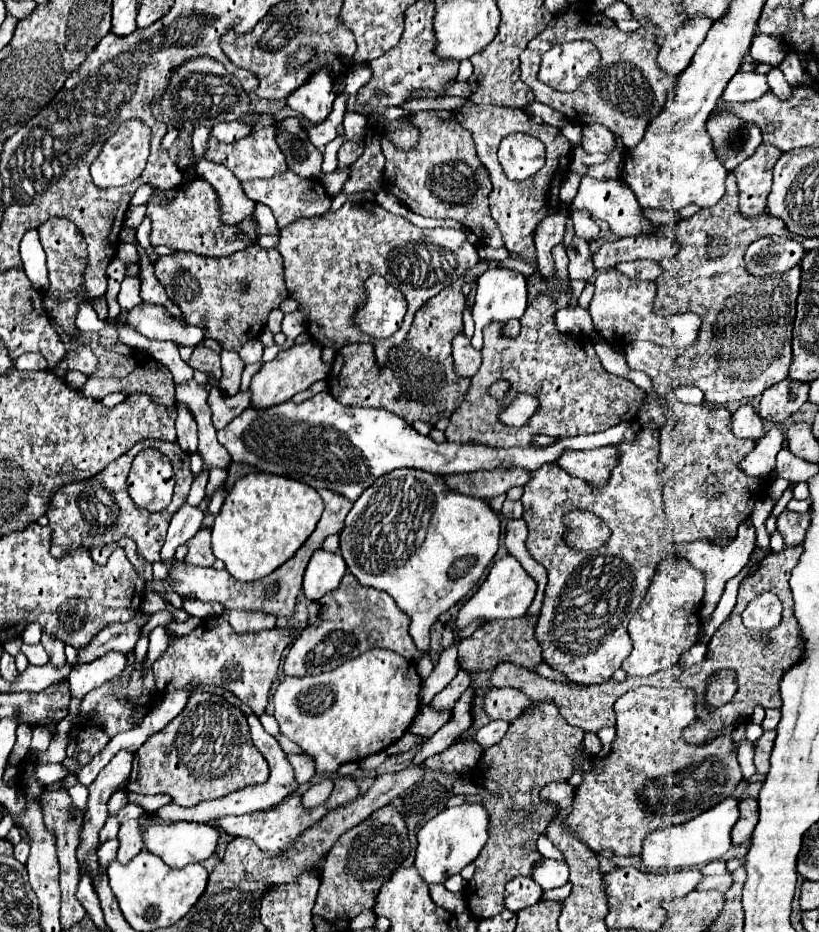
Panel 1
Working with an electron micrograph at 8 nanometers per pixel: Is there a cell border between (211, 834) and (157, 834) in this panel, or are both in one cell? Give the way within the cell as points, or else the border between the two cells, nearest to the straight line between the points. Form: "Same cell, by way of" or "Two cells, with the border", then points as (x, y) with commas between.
Same cell, by way of (184, 834)

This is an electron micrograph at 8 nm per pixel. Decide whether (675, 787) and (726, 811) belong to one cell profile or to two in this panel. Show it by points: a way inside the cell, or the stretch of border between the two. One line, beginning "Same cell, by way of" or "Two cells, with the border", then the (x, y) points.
Two cells, with the border (666, 827), (668, 825), (687, 823), (690, 819), (695, 819), (704, 811), (708, 811), (708, 809), (720, 804), (724, 799), (734, 796)

